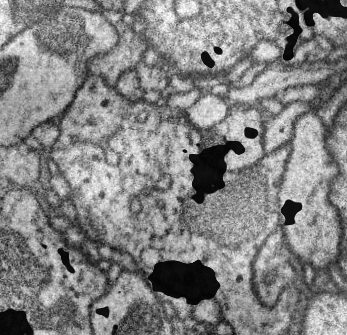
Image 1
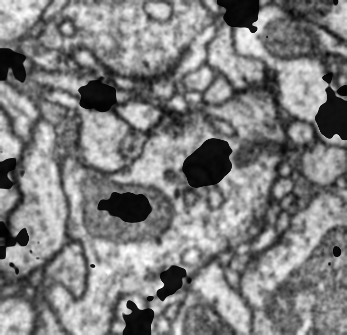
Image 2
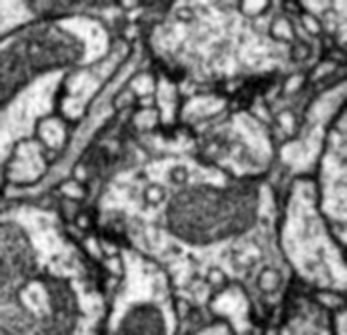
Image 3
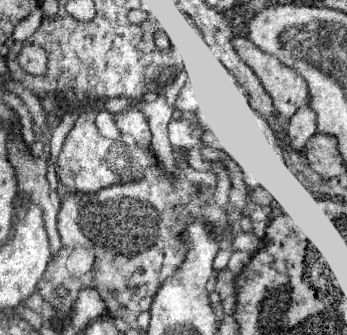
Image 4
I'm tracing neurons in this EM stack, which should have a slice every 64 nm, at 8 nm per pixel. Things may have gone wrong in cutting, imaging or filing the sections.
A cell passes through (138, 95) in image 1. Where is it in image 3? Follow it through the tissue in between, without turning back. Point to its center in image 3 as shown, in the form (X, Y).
(125, 99)

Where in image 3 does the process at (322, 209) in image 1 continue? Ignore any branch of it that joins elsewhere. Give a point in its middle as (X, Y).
(317, 260)

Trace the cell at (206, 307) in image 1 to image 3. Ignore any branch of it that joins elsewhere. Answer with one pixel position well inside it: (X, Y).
(231, 303)

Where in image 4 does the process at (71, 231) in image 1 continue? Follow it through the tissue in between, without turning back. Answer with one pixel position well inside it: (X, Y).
(236, 262)

